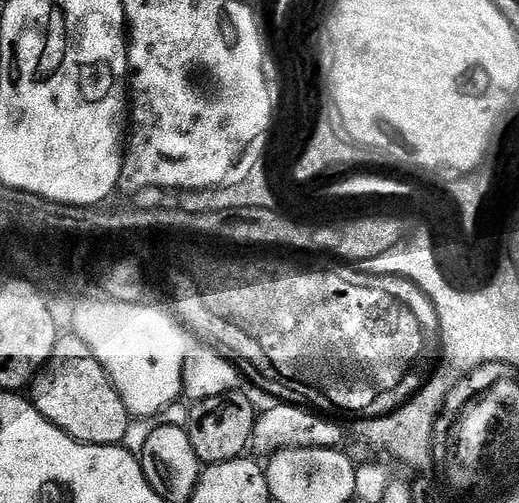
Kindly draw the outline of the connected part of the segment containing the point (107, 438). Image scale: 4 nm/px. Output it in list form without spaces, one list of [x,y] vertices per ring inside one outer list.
[[[91,357],[83,358],[64,359],[61,363],[53,362],[45,366],[31,384],[30,402],[36,406],[38,413],[42,413],[42,417],[79,443],[99,447],[123,444],[130,422],[126,405],[112,384],[112,379],[105,373],[104,366]]]

